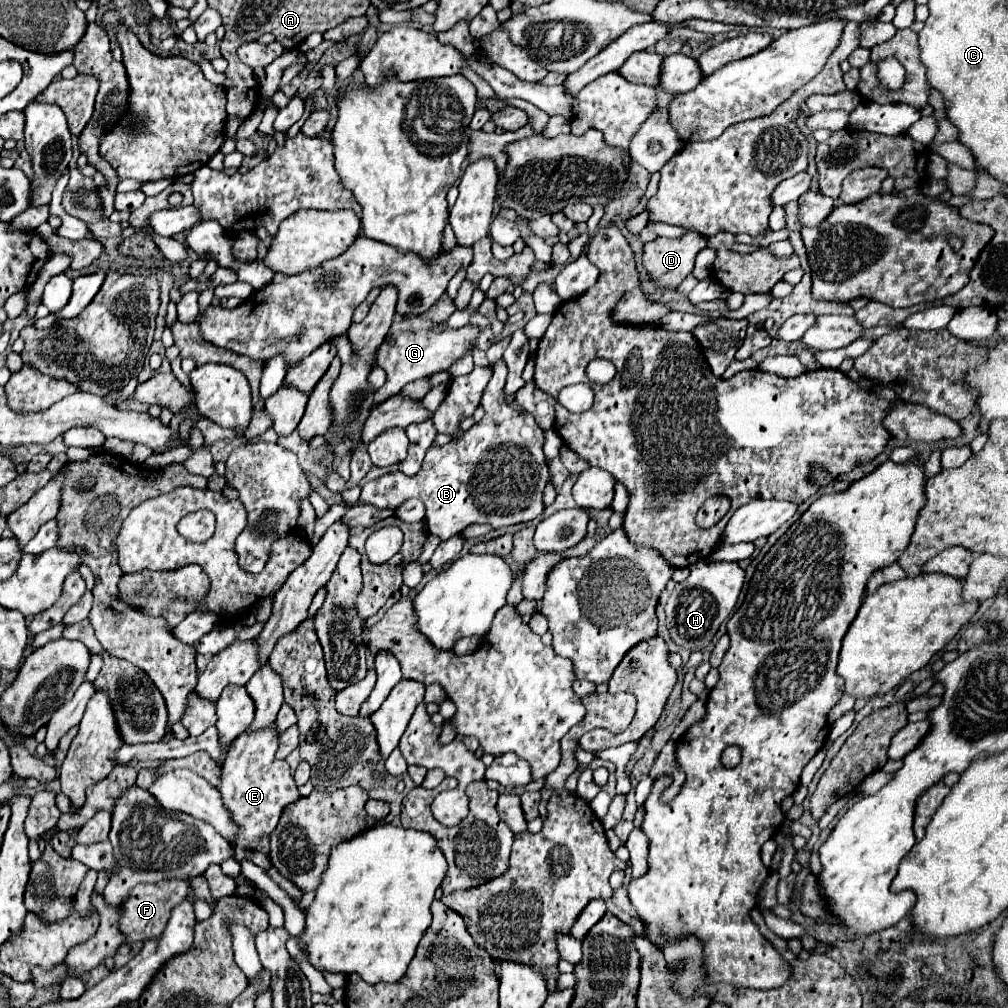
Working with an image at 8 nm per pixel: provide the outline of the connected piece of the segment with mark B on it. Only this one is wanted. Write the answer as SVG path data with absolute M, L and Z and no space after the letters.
M506 362L492 364L492 378L484 390L482 406L486 416L452 442L430 448L416 476L392 472L368 482L362 488L362 504L376 508L400 508L410 498L420 498L426 506L430 534L448 540L470 524L490 524L494 528L530 522L542 514L542 492L548 480L544 460L544 430L526 412L518 412L504 402Z

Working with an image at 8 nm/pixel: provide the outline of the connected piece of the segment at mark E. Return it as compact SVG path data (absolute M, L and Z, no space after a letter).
M270 726L260 732L244 732L230 748L224 768L222 768L222 782L218 792L222 794L222 802L230 812L230 820L238 826L238 834L232 844L232 858L238 862L250 860L262 870L270 870L270 834L274 832L282 810L294 804L300 794L290 774L290 766L286 760L276 758L278 750L278 732L276 726Z

